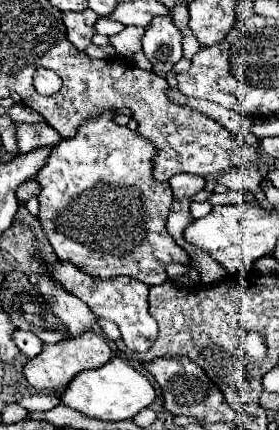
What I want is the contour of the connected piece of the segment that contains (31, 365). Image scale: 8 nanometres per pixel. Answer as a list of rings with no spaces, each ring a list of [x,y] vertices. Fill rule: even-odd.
[[[89,331],[87,335],[81,335],[79,339],[69,339],[69,341],[57,343],[57,345],[45,345],[37,357],[29,359],[23,373],[25,373],[25,379],[29,381],[29,385],[33,385],[37,391],[47,393],[47,395],[53,395],[53,391],[55,391],[57,395],[61,395],[63,389],[73,381],[73,377],[77,373],[81,373],[83,369],[97,369],[97,367],[105,365],[111,357],[113,357],[113,351],[107,345],[105,337]]]

